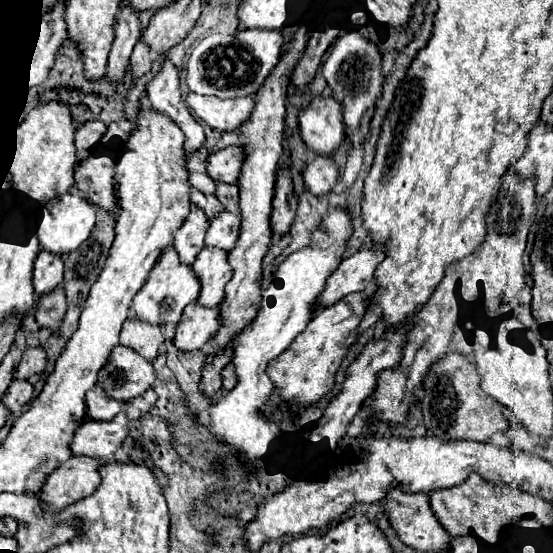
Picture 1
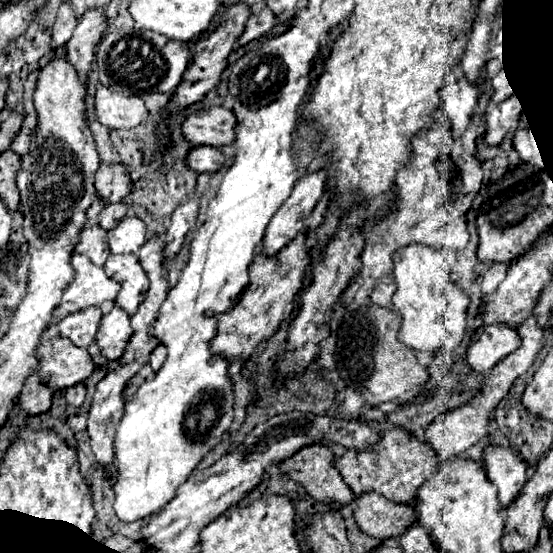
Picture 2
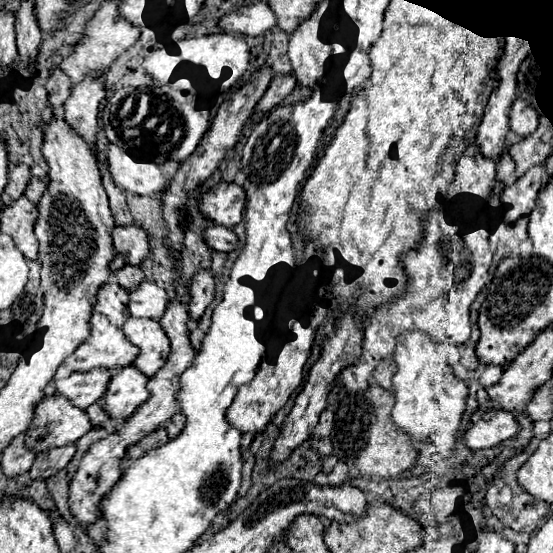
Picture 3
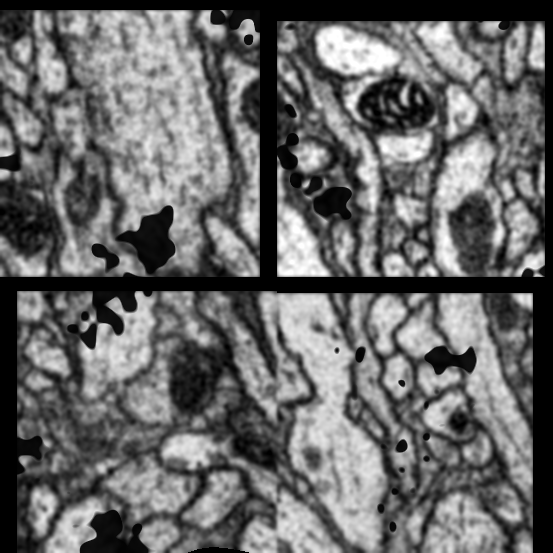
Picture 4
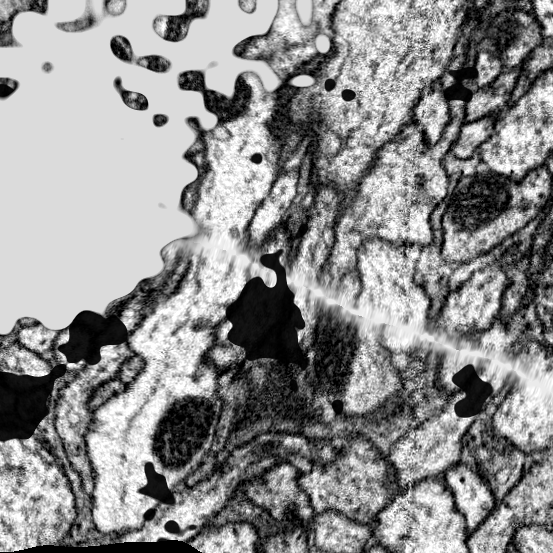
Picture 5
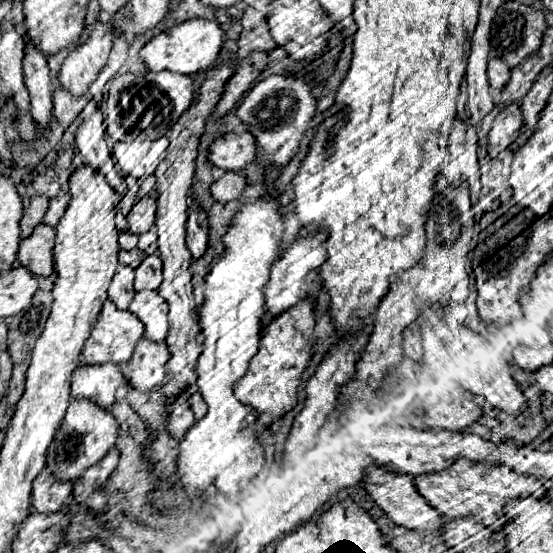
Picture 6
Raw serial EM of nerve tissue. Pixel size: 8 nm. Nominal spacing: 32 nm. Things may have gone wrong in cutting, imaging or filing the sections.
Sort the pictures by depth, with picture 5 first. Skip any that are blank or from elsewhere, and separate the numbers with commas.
5, 2, 3, 4, 6, 1

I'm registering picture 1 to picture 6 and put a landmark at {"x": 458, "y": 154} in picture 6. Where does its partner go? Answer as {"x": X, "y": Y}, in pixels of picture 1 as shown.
{"x": 534, "y": 146}

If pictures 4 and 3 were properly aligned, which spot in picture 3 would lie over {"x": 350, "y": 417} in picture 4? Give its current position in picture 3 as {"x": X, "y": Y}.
{"x": 180, "y": 438}

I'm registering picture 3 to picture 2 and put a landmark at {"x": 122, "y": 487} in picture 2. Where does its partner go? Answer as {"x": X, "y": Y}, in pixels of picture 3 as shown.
{"x": 107, "y": 550}

